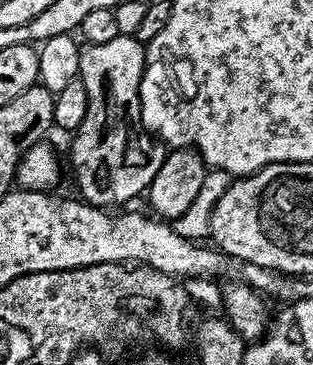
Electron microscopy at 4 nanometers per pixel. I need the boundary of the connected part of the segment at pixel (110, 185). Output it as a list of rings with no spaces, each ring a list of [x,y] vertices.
[[[118,36],[113,42],[84,43],[79,49],[79,79],[85,82],[85,94],[89,94],[89,110],[85,110],[85,122],[75,129],[71,140],[71,172],[75,175],[78,195],[86,203],[104,210],[110,204],[127,206],[134,196],[142,197],[161,168],[165,148],[152,136],[143,124],[139,105],[139,87],[143,77],[145,48],[133,36]]]

